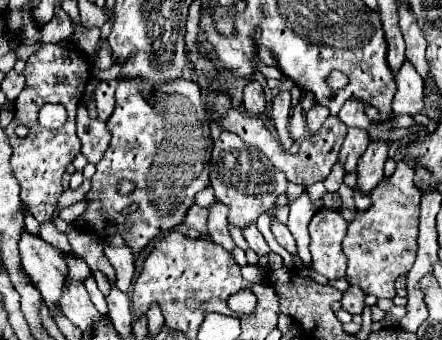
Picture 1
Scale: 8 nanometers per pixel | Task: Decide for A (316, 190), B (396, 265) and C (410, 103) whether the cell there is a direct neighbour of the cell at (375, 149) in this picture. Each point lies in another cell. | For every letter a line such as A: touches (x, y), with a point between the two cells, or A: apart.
A: apart
B: touches (376, 187)
C: apart

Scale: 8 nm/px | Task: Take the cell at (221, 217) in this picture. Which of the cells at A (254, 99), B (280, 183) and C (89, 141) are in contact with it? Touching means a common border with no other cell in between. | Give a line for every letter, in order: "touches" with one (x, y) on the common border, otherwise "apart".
A: apart
B: touches (228, 210)
C: apart

